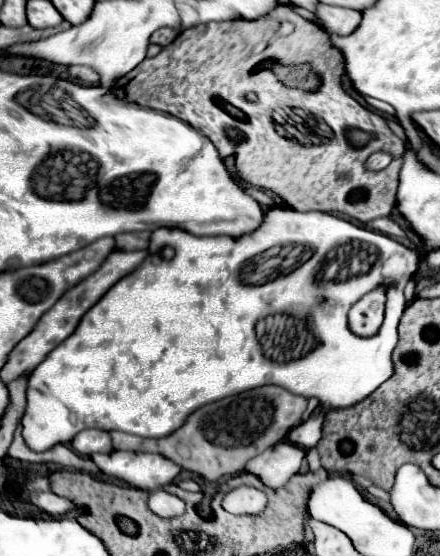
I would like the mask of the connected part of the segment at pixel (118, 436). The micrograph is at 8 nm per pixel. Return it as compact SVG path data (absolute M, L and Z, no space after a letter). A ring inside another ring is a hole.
M262 386L194 410L186 418L186 424L170 436L142 438L124 432L110 432L110 438L118 450L156 452L174 460L184 470L190 470L210 482L218 482L224 476L238 476L240 468L250 458L284 440L286 432L302 422L306 402L306 398L294 396L284 388Z

